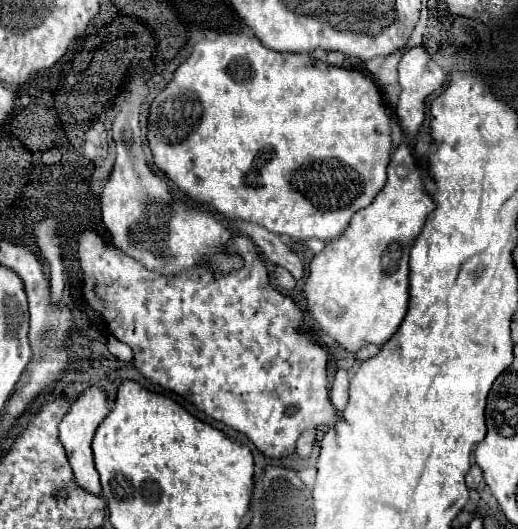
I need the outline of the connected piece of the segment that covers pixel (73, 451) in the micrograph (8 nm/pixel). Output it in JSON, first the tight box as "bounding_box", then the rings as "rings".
{"bounding_box":[59,387,109,495],"rings":[[[89,387],[79,399],[75,399],[71,403],[67,415],[59,423],[59,441],[67,451],[67,459],[71,463],[75,481],[77,481],[77,485],[81,489],[85,489],[85,491],[89,491],[93,495],[101,495],[101,485],[99,485],[99,473],[95,471],[95,465],[93,465],[91,439],[93,439],[93,433],[95,433],[97,425],[105,419],[107,413],[109,413],[109,405],[107,405],[105,391],[101,387]]]}

